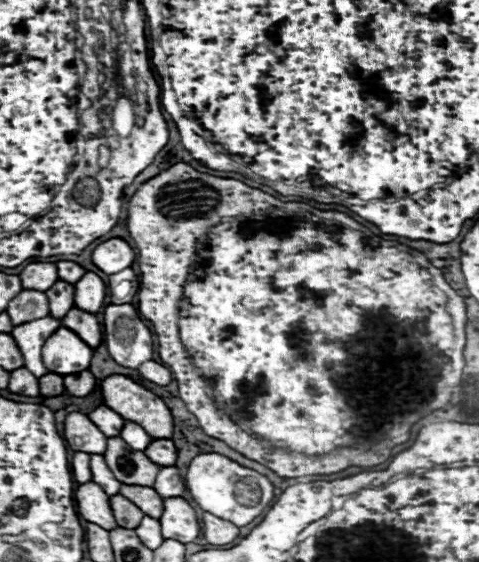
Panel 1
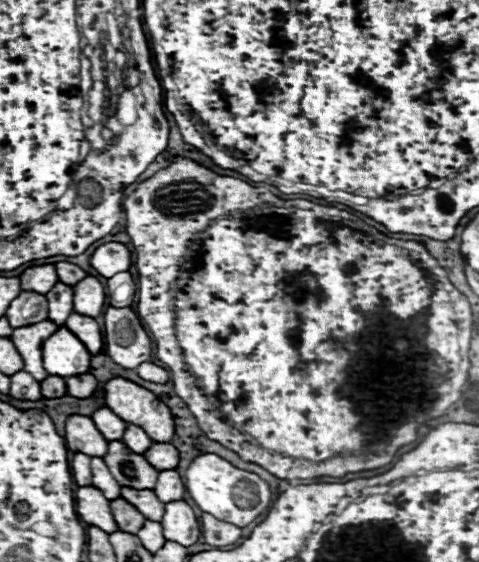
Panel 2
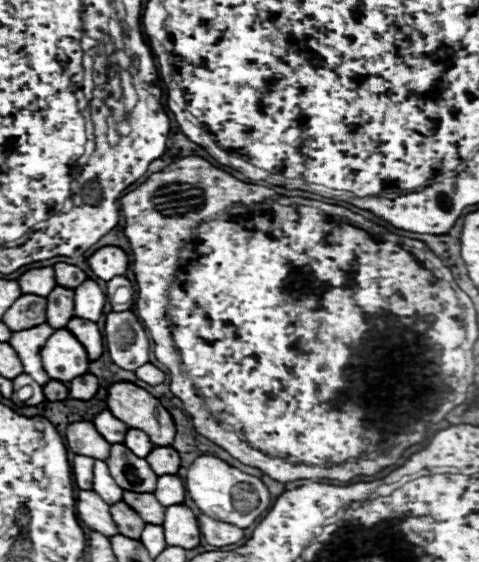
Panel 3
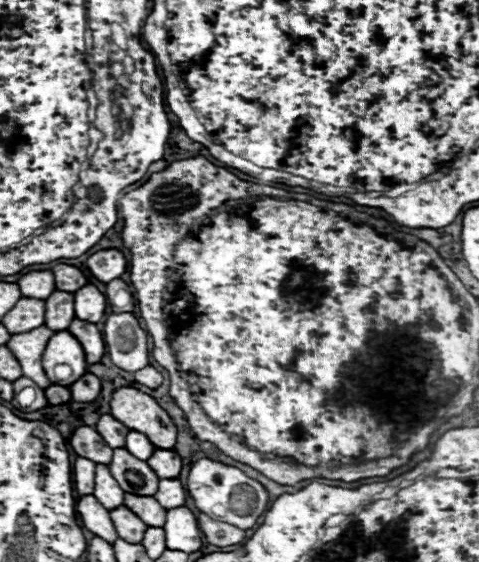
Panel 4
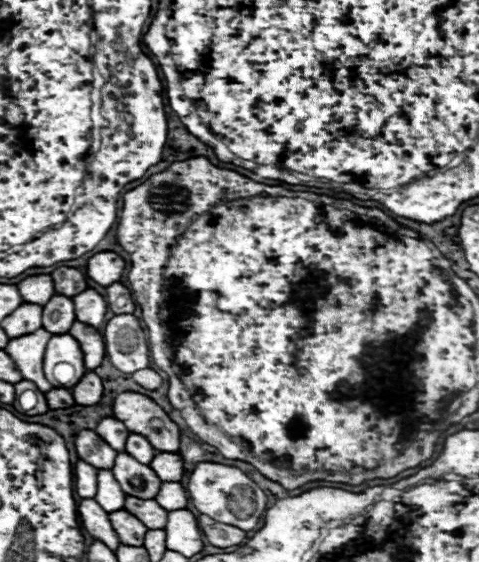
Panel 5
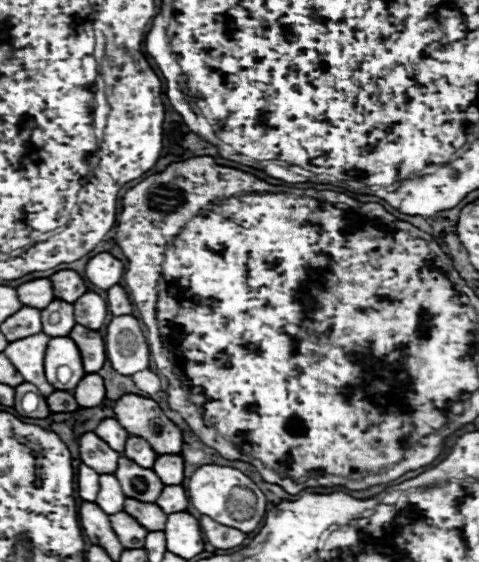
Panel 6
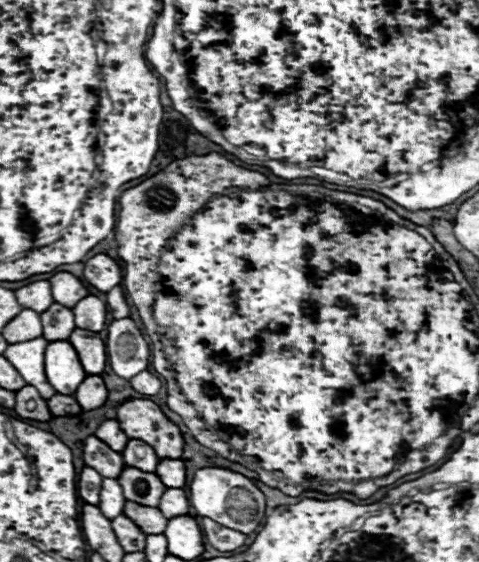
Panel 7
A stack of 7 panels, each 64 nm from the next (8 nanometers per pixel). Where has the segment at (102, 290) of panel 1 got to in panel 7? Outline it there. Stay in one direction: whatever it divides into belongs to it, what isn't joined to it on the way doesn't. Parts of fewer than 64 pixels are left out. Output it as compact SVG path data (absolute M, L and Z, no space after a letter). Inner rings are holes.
M86 296L74 306L74 322L78 328L100 332L106 320L106 304L98 296Z

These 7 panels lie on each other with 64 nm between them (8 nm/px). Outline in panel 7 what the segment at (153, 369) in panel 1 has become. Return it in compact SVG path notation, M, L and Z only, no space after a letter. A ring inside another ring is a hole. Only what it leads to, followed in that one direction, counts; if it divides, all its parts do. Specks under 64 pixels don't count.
M144 370L142 374L136 374L134 378L130 378L130 384L134 386L136 392L140 394L146 394L146 396L152 396L152 394L158 394L162 382L148 370Z

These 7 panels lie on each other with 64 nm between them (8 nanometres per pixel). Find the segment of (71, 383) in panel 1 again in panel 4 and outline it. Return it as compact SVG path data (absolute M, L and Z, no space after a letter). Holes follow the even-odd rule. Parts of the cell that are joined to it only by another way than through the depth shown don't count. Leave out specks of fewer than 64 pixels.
M86 374L82 378L78 378L78 382L74 382L74 386L68 386L72 400L76 402L92 402L98 398L102 386L100 386L100 378L94 374Z

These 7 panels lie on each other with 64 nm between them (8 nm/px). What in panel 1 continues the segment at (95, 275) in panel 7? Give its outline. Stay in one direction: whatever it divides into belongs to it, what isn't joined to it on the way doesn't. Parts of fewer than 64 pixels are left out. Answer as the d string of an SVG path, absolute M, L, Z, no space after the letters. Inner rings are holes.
M110 238L106 242L102 242L94 254L92 254L92 262L106 274L114 274L120 272L122 268L132 266L134 262L134 250L132 246L122 240L122 238Z

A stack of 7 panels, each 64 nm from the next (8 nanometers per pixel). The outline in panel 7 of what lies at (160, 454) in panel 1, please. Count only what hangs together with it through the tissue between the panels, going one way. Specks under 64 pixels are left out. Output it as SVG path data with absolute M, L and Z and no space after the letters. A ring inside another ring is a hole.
M162 458L156 466L156 476L164 482L166 488L182 488L186 484L186 468L184 462L172 460L172 458Z

